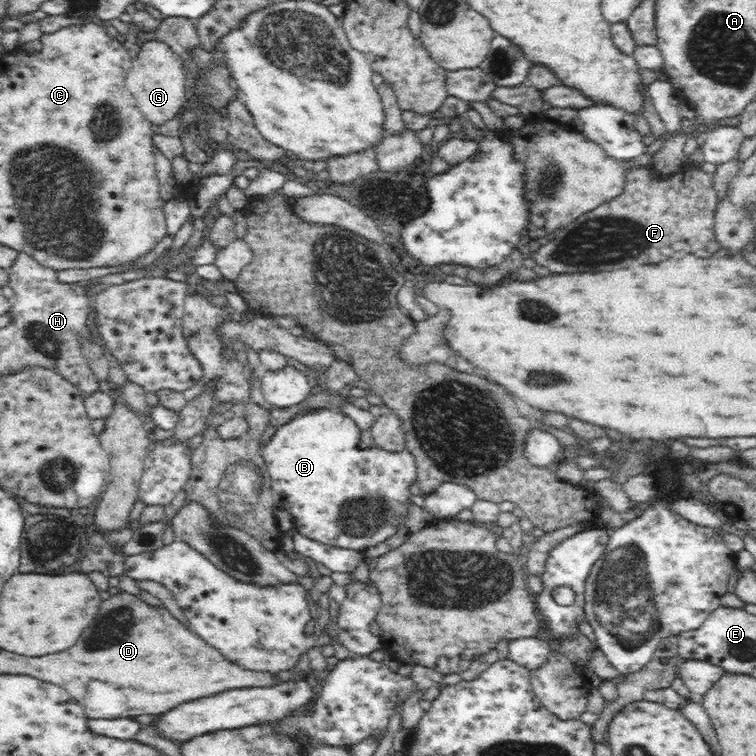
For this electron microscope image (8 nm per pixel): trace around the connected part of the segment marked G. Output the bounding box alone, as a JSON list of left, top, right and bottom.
[125,39,186,126]

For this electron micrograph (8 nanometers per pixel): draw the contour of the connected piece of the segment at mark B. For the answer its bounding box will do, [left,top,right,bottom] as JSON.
[261,408,417,553]

